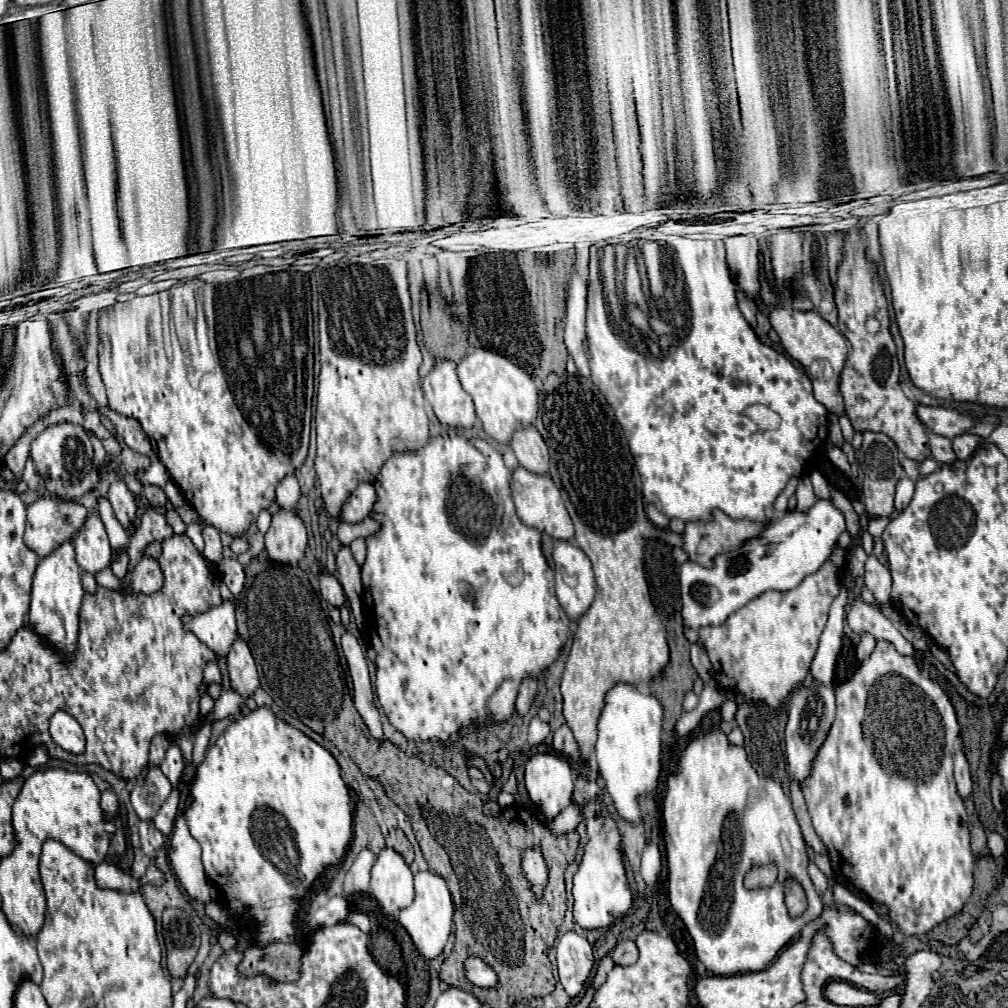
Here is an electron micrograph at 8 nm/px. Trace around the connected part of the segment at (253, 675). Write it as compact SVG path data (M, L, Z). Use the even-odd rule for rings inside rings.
M238 638L232 644L226 660L228 660L232 688L244 698L250 698L260 688L260 678L258 678L258 668L250 654L248 644L242 638Z

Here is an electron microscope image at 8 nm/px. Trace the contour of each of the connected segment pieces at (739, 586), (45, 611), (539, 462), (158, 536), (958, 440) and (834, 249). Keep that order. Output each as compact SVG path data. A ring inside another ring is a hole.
M818 500L806 512L788 510L782 520L768 522L756 538L746 540L740 548L714 556L712 568L692 560L684 562L680 568L684 626L694 630L718 626L732 612L768 590L786 592L796 588L808 574L814 574L824 564L844 530L844 514L830 500Z
M66 540L60 544L50 556L42 558L32 584L32 602L30 602L30 624L32 628L44 636L52 646L58 648L60 654L72 658L78 638L78 612L82 604L84 588L80 584L80 568L74 560L74 544Z
M534 426L520 428L514 432L510 446L518 458L518 462L534 472L534 474L546 474L548 472L548 448L540 436L540 432Z
M146 510L142 516L142 526L130 540L130 568L142 558L146 544L150 544L154 540L162 542L164 538L170 538L170 536L174 536L174 532L172 532L172 526L168 524L166 516L154 512L154 510Z
M960 434L960 436L956 436L956 438L952 440L952 448L954 448L956 458L958 458L958 460L966 460L966 458L976 450L976 446L978 446L980 442L982 442L982 440L980 440L978 436L974 436L974 434Z
M840 232L826 234L826 254L828 254L828 276L836 276L838 262L842 260L842 234Z

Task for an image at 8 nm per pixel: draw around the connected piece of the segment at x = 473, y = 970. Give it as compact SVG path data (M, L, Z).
M468 958L466 960L466 976L472 984L480 986L480 988L492 988L496 984L496 972L486 966L480 958Z

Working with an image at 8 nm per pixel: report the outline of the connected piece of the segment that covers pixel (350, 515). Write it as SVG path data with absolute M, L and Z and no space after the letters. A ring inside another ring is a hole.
M360 484L346 500L346 504L342 504L340 510L340 520L348 520L348 522L358 522L364 520L374 504L374 486L372 484Z

